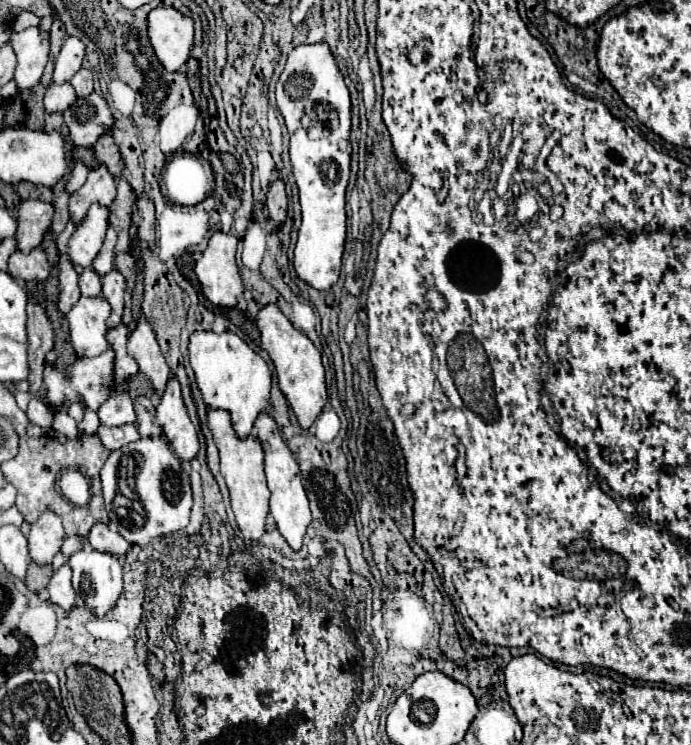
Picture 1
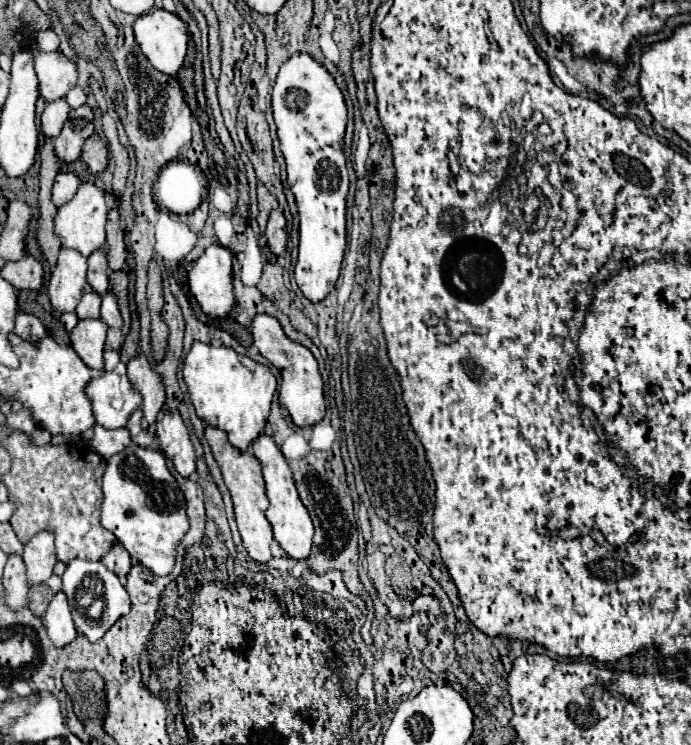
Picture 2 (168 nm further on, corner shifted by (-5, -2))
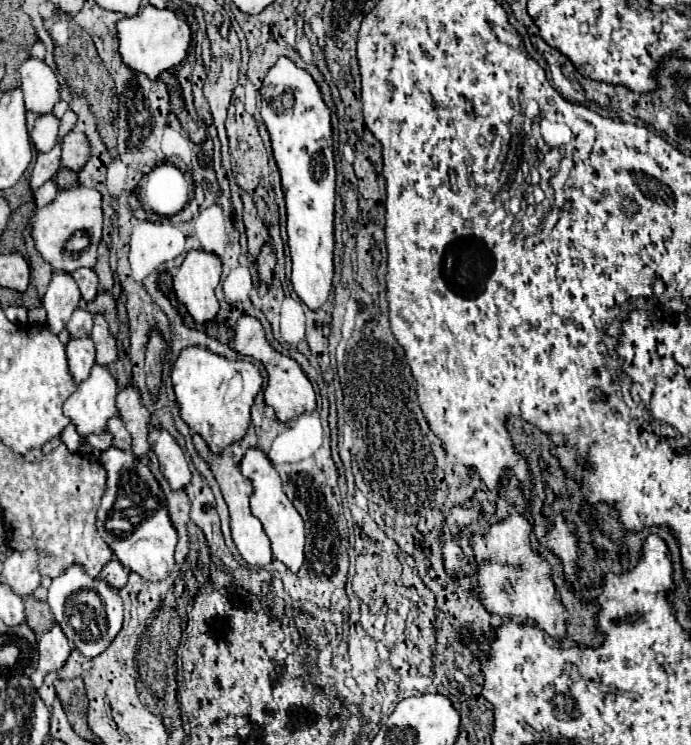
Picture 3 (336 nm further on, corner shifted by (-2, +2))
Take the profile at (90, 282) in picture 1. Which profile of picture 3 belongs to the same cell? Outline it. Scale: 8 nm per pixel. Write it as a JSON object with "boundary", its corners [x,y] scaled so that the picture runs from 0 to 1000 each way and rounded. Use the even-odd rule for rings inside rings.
{"boundary":[[[110,413],[110,419],[104,421],[104,427],[98,432],[98,446],[101,446],[101,454],[130,451],[130,446],[133,446],[133,421],[127,416]]]}

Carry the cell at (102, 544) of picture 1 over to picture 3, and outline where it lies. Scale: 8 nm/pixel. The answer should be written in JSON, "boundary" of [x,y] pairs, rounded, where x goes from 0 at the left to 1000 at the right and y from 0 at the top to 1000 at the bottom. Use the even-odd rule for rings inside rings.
{"boundary":[[[159,752],[148,768],[145,768],[145,776],[165,792],[174,792],[182,781],[185,781],[185,762],[179,762],[171,752]]]}

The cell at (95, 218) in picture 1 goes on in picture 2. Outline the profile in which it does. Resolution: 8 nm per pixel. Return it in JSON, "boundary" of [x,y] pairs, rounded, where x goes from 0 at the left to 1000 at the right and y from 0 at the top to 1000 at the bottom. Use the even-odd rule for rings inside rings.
{"boundary":[[[88,333],[82,360],[71,376],[71,400],[77,416],[106,419],[117,403],[126,379],[126,346],[111,336]]]}

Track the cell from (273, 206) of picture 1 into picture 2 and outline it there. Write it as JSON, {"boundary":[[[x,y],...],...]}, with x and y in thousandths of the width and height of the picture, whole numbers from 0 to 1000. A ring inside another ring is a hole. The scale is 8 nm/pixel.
{"boundary":[[[398,279],[386,298],[386,330],[392,336],[392,349],[407,344],[415,330],[415,295],[407,279]]]}

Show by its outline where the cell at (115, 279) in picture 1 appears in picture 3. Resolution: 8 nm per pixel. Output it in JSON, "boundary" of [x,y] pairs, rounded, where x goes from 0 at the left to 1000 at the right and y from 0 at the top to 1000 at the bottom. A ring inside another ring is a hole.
{"boundary":[[[136,424],[136,443],[130,454],[139,462],[139,489],[156,491],[168,483],[168,456],[156,446],[156,432],[151,430],[151,424]]]}

